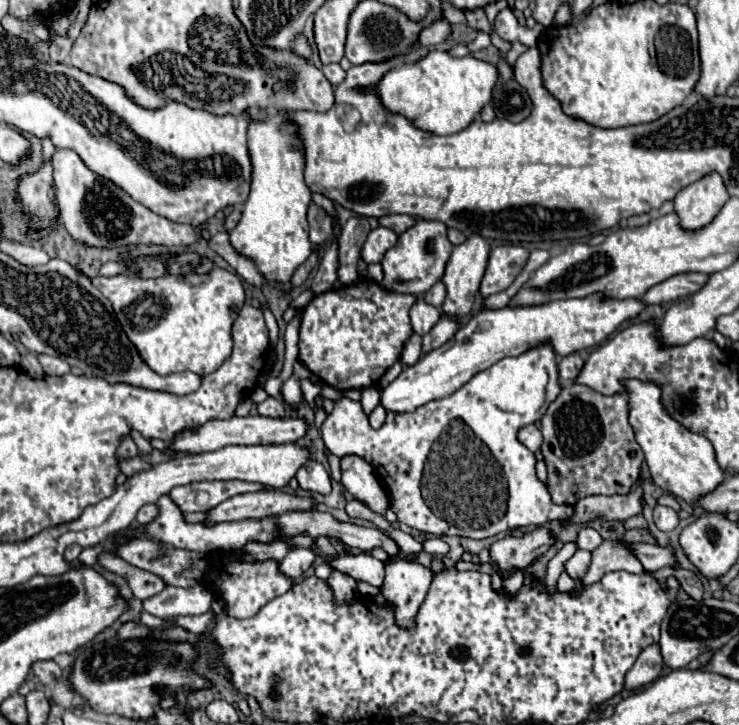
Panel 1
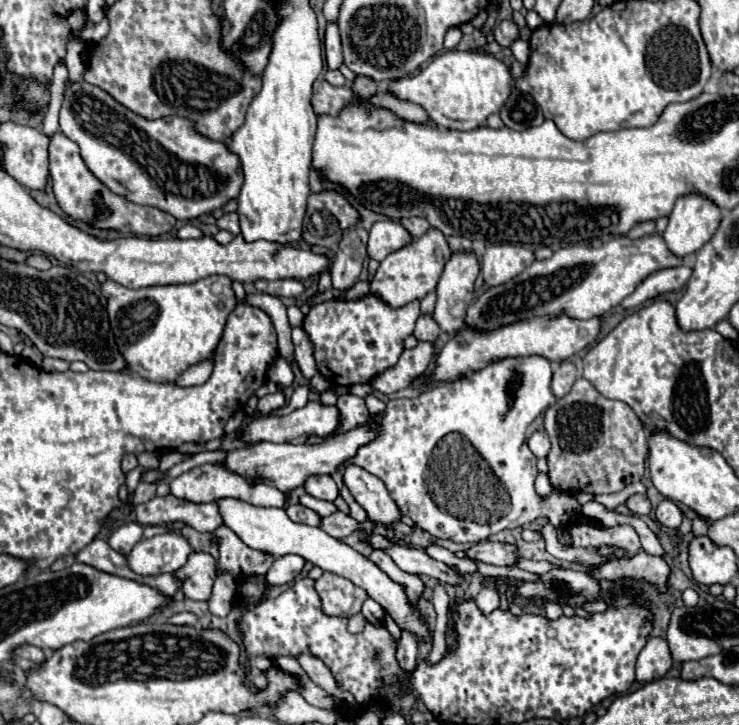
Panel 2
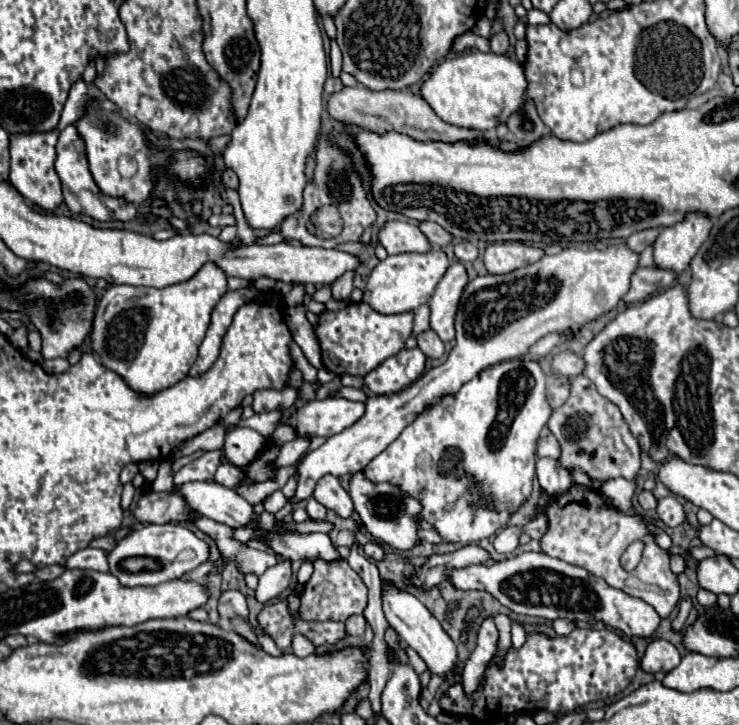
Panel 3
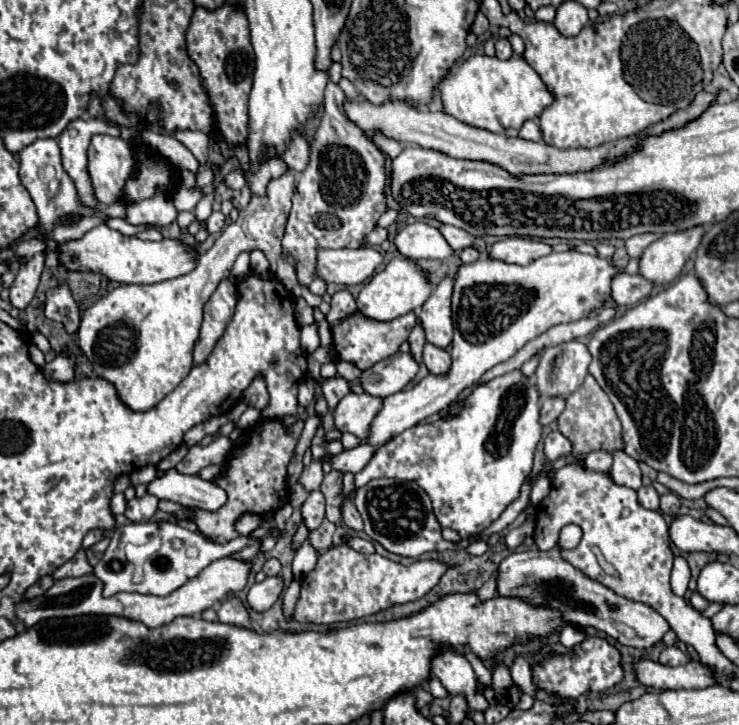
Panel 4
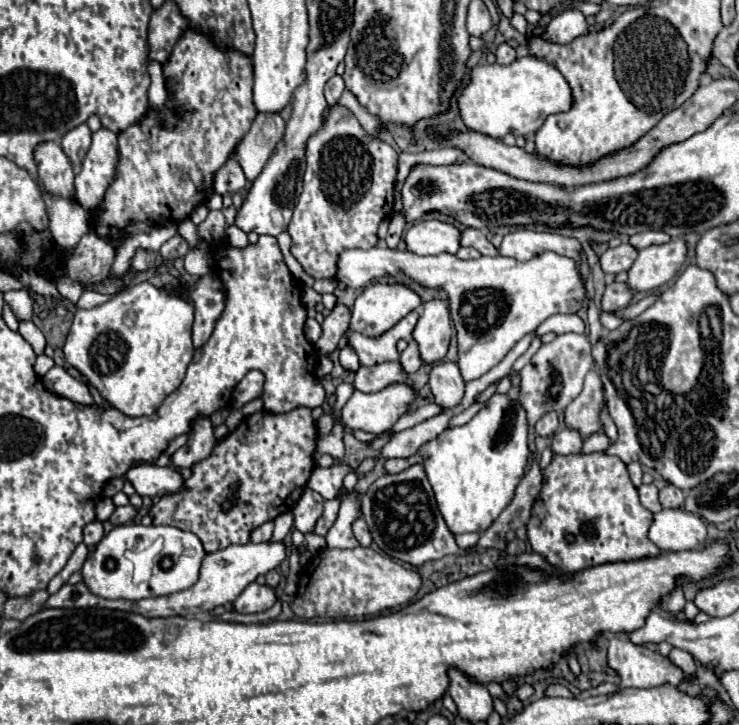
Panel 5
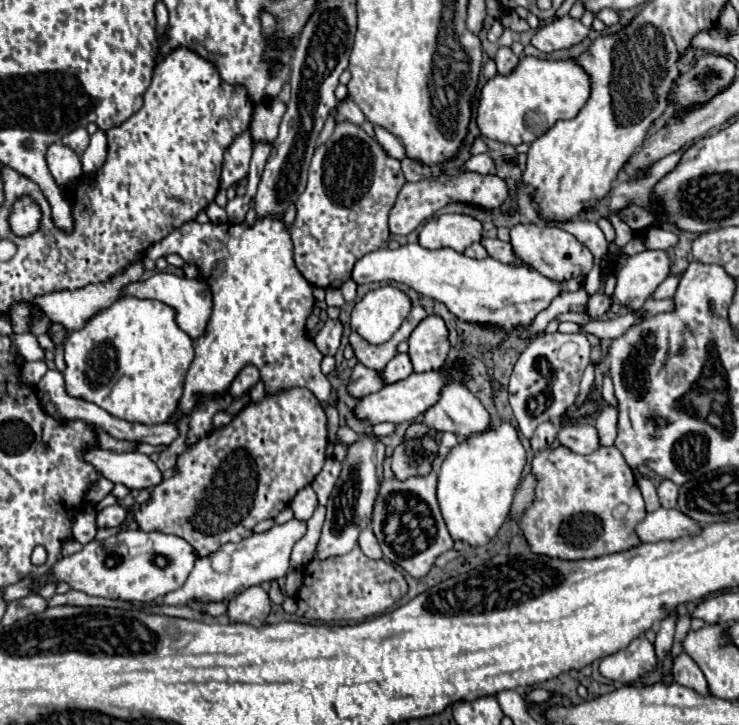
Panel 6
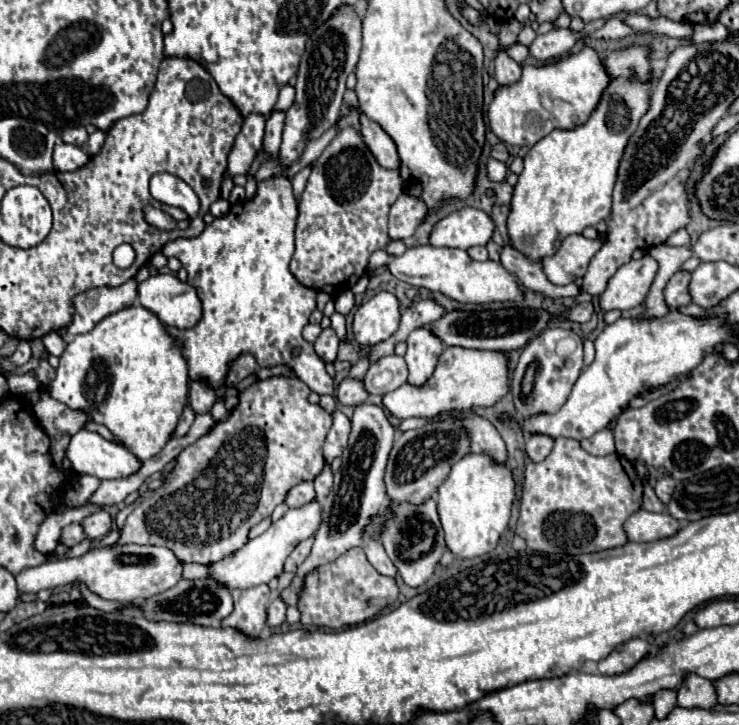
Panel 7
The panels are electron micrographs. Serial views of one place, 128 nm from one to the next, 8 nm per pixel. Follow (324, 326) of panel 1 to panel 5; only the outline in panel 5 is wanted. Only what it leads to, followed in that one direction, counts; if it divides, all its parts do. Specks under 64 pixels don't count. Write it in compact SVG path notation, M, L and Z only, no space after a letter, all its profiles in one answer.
M418 310L410 312L396 326L392 326L390 330L386 330L384 334L380 334L376 338L370 338L370 336L364 336L364 334L358 334L358 332L350 332L348 344L358 354L362 366L374 366L374 364L380 364L380 362L396 360L398 358L396 342L400 338L404 338L404 340L412 338L412 330L416 326L416 320L418 320Z

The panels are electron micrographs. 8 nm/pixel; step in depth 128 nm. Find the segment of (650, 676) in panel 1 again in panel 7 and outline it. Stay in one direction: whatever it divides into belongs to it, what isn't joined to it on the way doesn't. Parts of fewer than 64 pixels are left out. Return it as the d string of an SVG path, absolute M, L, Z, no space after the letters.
M686 674L678 686L678 704L684 704L684 708L692 708L692 704L708 708L708 704L716 704L716 690L712 688L710 680L698 674Z

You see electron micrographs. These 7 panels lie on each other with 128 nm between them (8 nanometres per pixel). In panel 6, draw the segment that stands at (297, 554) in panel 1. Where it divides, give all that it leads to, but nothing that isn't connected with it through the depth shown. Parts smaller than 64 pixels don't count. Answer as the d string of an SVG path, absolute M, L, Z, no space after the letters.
M252 586L228 602L228 618L236 622L262 624L268 618L270 608L272 604L270 604L268 592L262 590L260 586Z

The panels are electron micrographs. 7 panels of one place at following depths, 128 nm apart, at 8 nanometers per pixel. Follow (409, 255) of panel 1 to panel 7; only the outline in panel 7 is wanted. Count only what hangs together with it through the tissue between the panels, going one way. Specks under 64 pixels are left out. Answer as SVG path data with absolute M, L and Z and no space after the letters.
M378 292L364 302L352 322L354 338L362 346L372 346L388 340L400 324L400 304L392 292Z

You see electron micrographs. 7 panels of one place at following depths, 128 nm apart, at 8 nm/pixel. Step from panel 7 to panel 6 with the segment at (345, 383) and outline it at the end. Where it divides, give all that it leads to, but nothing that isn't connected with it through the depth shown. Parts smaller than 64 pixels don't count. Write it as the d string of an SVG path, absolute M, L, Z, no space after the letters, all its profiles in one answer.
M356 364L356 368L352 370L352 378L348 382L348 392L354 398L364 398L372 392L378 392L382 386L384 386L382 372L376 372L372 368Z

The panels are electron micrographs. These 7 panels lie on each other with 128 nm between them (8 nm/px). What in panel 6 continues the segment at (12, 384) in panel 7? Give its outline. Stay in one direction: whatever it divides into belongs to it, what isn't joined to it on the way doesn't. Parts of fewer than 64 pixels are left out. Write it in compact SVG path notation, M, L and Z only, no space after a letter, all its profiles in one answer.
M44 360L26 362L24 368L22 368L22 380L24 380L26 384L30 384L30 386L32 386L32 384L38 384L40 378L46 374L46 370L48 370L48 366L46 366Z

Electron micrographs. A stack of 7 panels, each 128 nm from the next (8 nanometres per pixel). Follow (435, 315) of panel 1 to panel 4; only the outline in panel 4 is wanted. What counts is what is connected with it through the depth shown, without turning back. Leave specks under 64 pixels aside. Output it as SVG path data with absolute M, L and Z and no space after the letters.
M430 342L424 344L424 352L422 352L422 362L428 366L428 370L432 374L440 374L440 372L448 372L448 364L450 364L450 354Z

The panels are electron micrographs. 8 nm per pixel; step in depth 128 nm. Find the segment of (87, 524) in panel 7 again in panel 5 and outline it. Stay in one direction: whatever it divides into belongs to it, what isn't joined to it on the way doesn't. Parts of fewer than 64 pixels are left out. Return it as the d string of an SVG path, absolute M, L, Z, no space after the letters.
M126 504L126 506L118 506L118 508L114 510L114 514L110 516L110 522L112 522L114 526L118 526L118 524L132 522L136 516L138 516L138 508L134 508L132 504Z

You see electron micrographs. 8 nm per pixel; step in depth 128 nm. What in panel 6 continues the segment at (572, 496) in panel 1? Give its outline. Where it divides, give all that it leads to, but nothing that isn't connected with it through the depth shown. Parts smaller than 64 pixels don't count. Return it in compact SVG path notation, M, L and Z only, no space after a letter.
M590 364L590 366L586 368L586 372L584 372L584 376L582 376L582 382L580 382L580 394L578 394L578 398L576 398L576 406L582 406L582 404L588 400L588 396L590 396L590 392L592 392L594 378L596 378L596 372L594 372L594 366Z

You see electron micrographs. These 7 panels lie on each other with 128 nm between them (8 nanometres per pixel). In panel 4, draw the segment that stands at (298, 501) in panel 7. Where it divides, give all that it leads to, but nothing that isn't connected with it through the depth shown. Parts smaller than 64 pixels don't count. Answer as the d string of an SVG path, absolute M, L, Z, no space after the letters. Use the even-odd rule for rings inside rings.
M320 490L310 492L308 500L302 504L302 518L308 530L314 530L324 520L324 496ZM302 546L298 552L296 552L296 558L292 562L292 572L294 572L294 578L296 580L302 580L314 566L316 566L316 552L312 546Z

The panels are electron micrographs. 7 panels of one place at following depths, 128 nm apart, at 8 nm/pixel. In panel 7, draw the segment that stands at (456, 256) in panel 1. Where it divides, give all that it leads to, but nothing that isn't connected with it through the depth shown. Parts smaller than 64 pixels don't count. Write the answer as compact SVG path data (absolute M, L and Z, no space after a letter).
M422 326L408 336L406 344L408 352L404 358L410 370L408 382L412 386L420 386L424 384L424 380L428 380L428 376L432 376L436 362L444 350L444 342L436 334L432 334L432 330Z

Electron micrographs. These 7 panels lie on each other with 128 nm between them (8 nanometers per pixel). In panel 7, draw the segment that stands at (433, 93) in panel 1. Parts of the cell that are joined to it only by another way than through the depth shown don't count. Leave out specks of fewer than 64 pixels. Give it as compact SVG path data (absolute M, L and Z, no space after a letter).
M582 48L578 54L570 54L552 64L524 66L516 84L500 86L494 92L488 108L490 130L504 144L534 146L554 128L574 128L576 124L584 124L606 86L608 74L604 72L602 58L592 48Z

